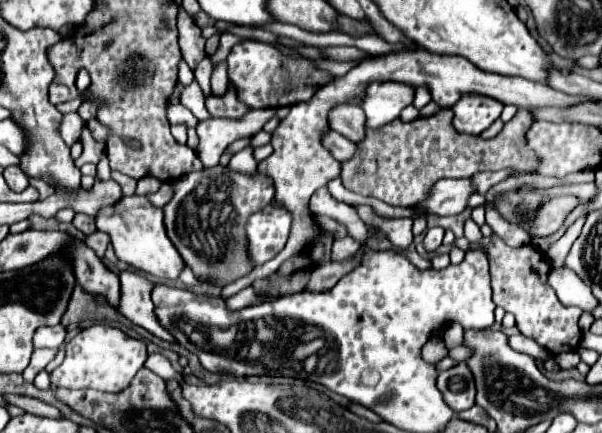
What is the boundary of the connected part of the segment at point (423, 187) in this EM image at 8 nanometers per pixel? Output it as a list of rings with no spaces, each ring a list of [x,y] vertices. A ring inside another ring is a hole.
[[[438,109],[432,117],[420,117],[410,123],[396,119],[380,129],[366,129],[364,141],[356,143],[356,157],[342,163],[340,179],[348,191],[376,197],[388,205],[416,207],[428,197],[428,189],[432,189],[438,179],[462,179],[478,171],[508,167],[530,173],[540,165],[540,159],[524,141],[524,133],[534,121],[530,111],[518,109],[504,129],[486,141],[482,137],[456,133],[456,129],[452,129],[452,109]]]

